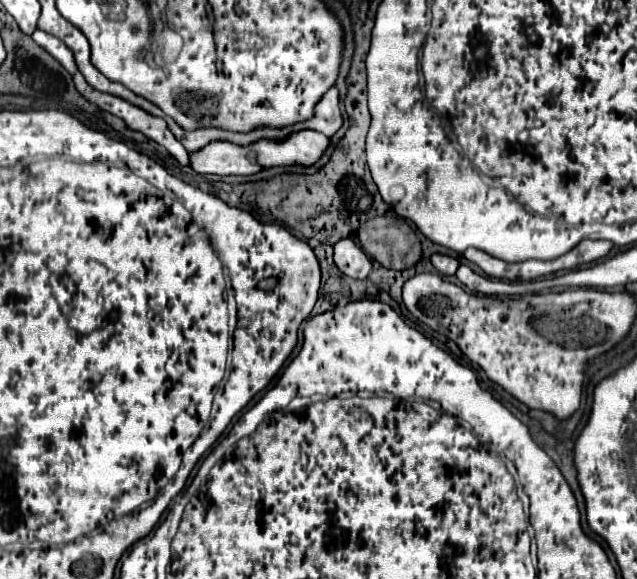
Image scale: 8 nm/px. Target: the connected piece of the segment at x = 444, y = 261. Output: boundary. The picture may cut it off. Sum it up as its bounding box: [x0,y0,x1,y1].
[431,254,459,276]

